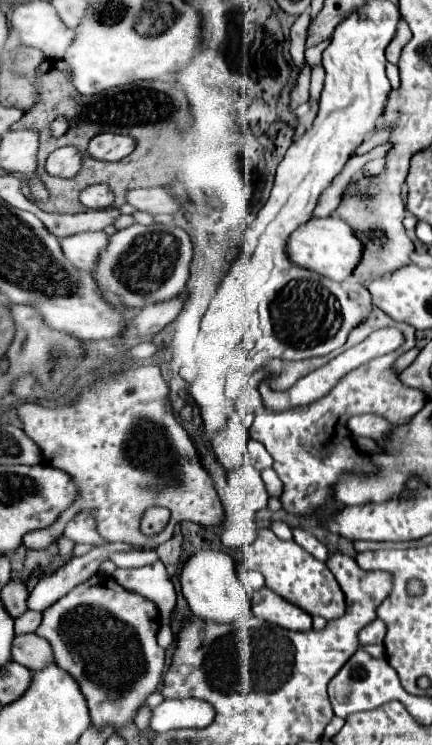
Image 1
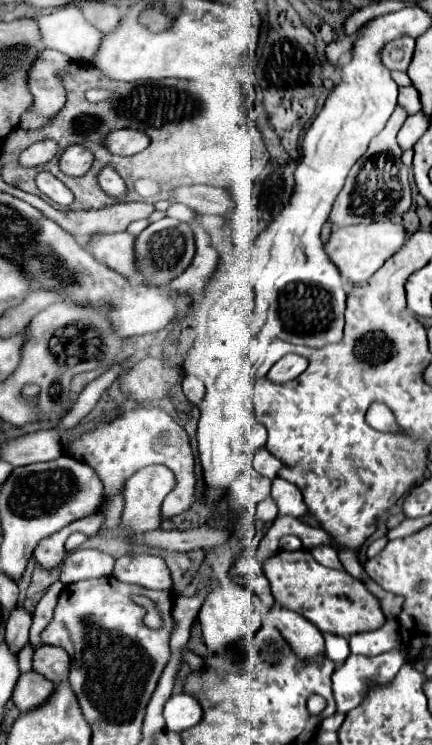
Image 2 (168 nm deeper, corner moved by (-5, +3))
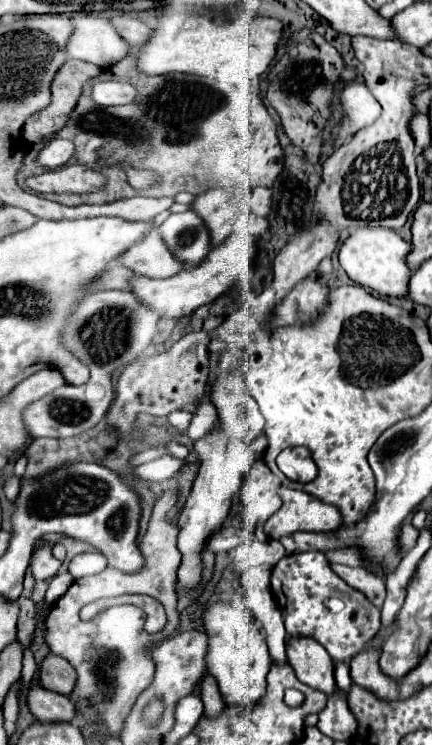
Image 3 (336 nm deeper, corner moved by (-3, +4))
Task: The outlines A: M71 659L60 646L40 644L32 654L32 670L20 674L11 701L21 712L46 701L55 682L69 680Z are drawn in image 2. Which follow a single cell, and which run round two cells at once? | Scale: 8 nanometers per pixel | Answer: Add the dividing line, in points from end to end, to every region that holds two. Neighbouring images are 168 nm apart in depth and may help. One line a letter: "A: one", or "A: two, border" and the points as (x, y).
A: two, border (32, 670), (39, 672), (54, 682)

